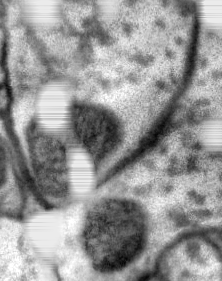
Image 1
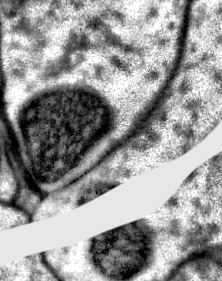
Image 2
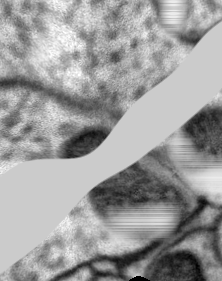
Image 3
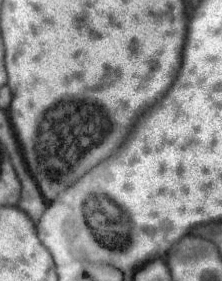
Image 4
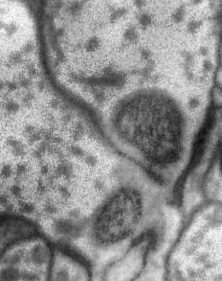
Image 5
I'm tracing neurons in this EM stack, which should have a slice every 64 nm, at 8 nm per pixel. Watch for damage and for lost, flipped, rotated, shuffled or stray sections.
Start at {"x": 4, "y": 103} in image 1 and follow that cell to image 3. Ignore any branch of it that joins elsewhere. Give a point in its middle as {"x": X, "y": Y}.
{"x": 107, "y": 266}

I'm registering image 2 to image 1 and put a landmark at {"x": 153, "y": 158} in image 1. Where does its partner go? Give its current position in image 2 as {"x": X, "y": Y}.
{"x": 146, "y": 144}

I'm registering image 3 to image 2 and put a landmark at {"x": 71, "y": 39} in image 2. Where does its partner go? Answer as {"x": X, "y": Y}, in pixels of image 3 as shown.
{"x": 8, "y": 157}

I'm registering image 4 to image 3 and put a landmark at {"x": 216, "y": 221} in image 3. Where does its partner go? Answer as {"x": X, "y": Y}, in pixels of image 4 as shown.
{"x": 25, "y": 213}

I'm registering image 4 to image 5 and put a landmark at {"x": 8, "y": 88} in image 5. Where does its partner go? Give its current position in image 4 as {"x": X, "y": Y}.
{"x": 213, "y": 88}

